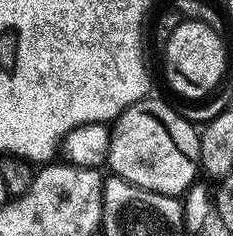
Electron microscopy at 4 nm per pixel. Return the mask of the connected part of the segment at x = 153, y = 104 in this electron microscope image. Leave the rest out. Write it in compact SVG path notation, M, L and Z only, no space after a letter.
M145 99L126 107L126 111L111 122L106 165L115 176L143 189L164 193L167 197L183 195L201 172L200 134L197 126L182 119L171 104L152 100Z

